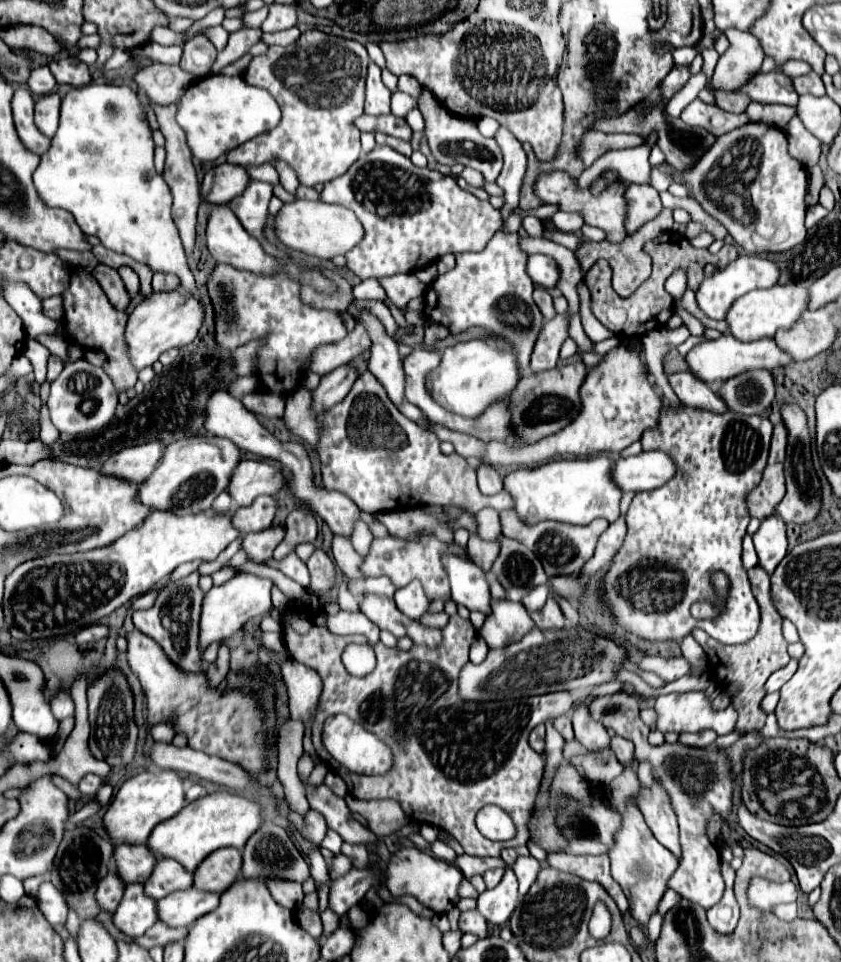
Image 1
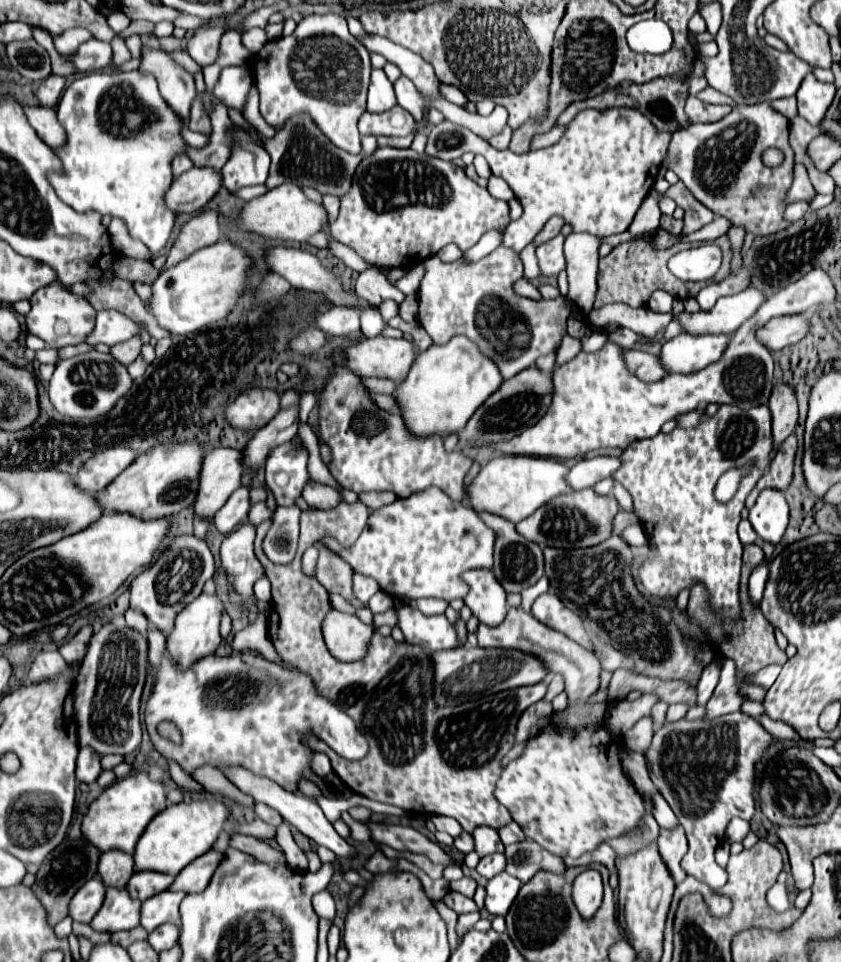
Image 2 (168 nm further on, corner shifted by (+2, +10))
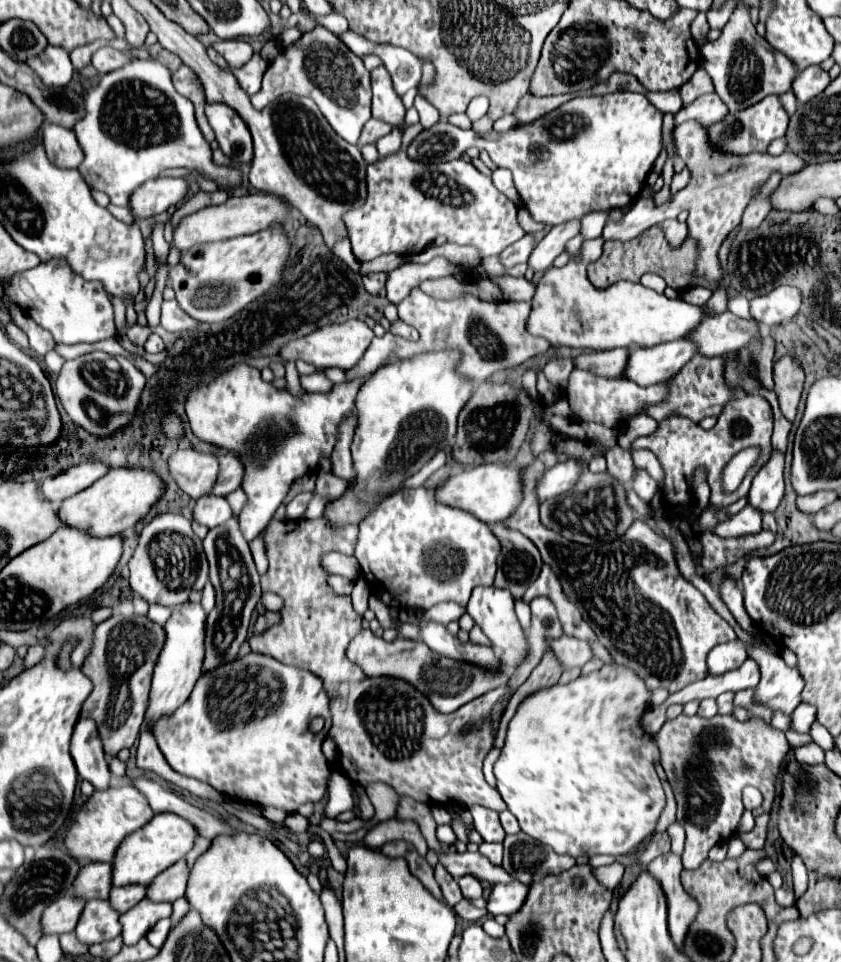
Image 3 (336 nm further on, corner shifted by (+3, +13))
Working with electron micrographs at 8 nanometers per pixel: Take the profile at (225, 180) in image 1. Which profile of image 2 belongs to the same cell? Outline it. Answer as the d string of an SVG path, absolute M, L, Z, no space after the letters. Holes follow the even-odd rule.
M193 167L181 177L173 179L165 191L163 201L167 209L175 213L195 213L207 205L207 201L219 191L221 175L207 167Z

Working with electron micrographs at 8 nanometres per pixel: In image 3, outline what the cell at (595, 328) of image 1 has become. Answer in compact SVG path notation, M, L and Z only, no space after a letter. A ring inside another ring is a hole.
M560 224L560 226L554 226L544 236L544 240L538 242L538 246L534 248L534 252L530 254L528 266L534 268L536 272L548 270L552 266L554 258L564 252L564 244L570 238L574 238L578 232L580 232L580 226L578 224Z

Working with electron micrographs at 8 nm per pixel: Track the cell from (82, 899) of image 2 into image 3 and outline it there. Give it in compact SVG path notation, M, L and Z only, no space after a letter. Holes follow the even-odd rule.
M74 894L62 896L62 900L56 900L54 904L50 904L46 908L46 912L42 914L44 934L72 932L82 916L84 906L86 906L86 900L82 900Z

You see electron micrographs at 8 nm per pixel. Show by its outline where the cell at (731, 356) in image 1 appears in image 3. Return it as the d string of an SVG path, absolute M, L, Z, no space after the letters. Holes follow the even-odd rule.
M690 340L664 342L652 348L636 348L630 350L630 368L626 370L626 378L642 386L658 384L676 376L698 354L698 344Z

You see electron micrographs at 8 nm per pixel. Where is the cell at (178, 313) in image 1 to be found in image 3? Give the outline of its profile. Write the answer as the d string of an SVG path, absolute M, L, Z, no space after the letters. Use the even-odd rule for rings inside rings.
M280 228L208 242L184 250L180 262L168 270L168 286L176 292L180 308L196 322L222 322L270 290L282 274L290 244Z

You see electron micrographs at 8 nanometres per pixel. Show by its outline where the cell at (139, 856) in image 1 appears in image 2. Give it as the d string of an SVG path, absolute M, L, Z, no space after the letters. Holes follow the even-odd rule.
M107 851L101 853L97 877L105 887L125 887L129 877L133 875L133 857L123 851Z

